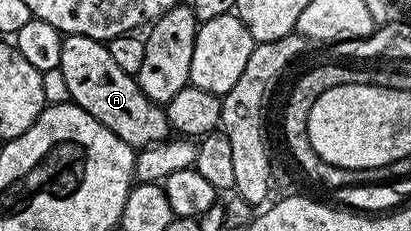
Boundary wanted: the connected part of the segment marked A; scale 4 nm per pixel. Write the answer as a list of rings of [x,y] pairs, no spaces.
[[[67,35],[62,38],[61,44],[63,53],[59,69],[63,73],[63,81],[67,81],[67,93],[72,102],[91,113],[91,117],[95,117],[134,149],[162,142],[170,134],[164,106],[152,103],[143,89],[139,89],[136,78],[123,73],[123,69],[115,65],[108,46],[102,40]]]

